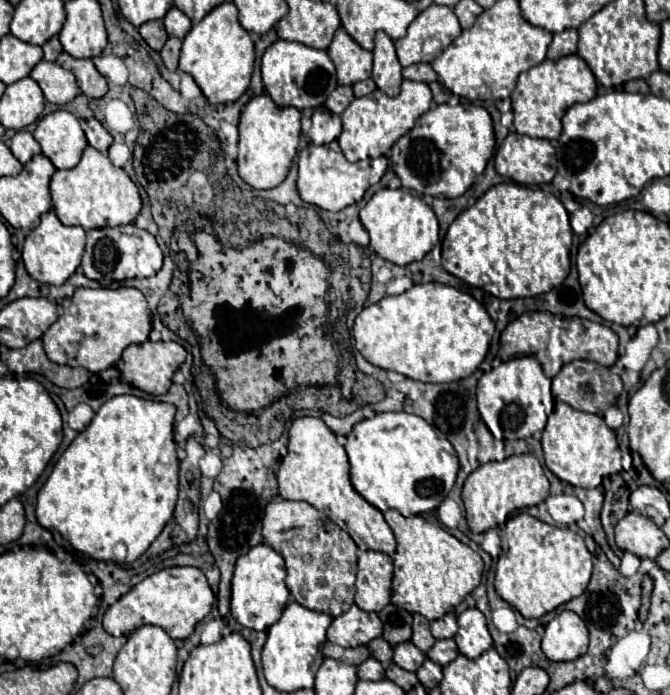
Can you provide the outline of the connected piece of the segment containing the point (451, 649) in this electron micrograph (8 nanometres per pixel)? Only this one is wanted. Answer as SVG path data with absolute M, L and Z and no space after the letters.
M441 639L441 641L435 641L435 645L431 647L431 651L427 653L427 657L439 665L447 665L451 663L455 657L459 655L457 651L457 645L453 639Z

